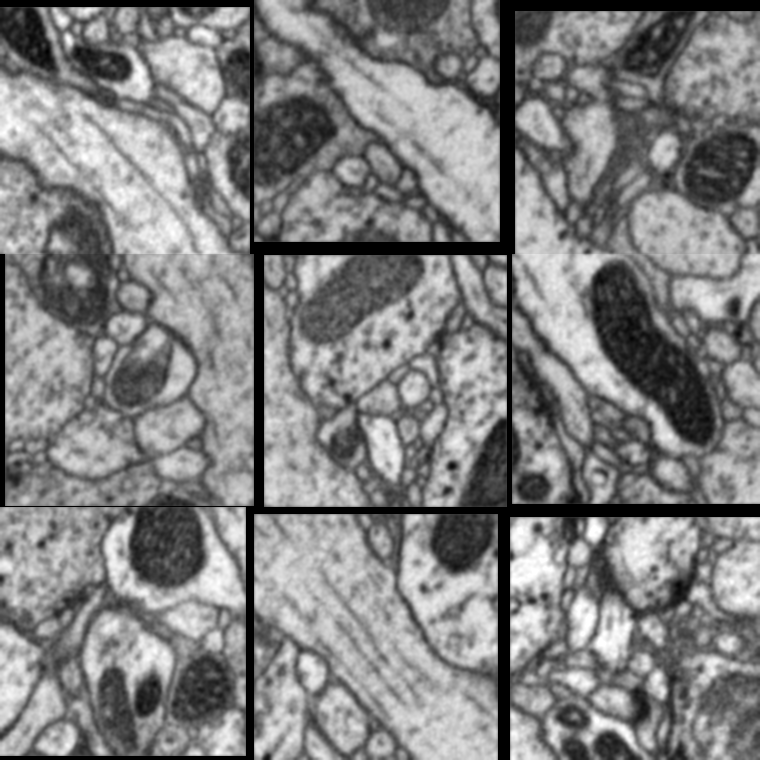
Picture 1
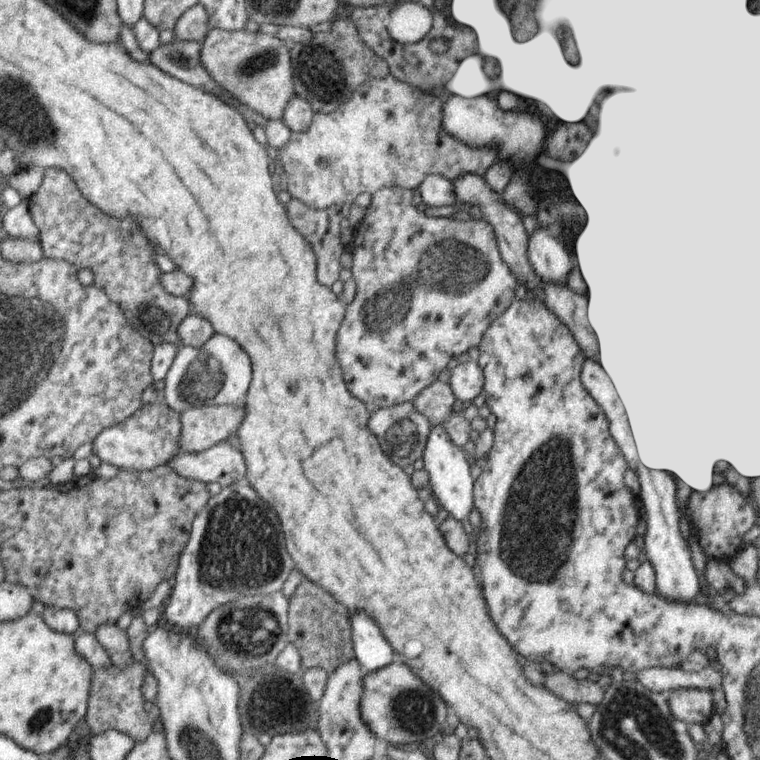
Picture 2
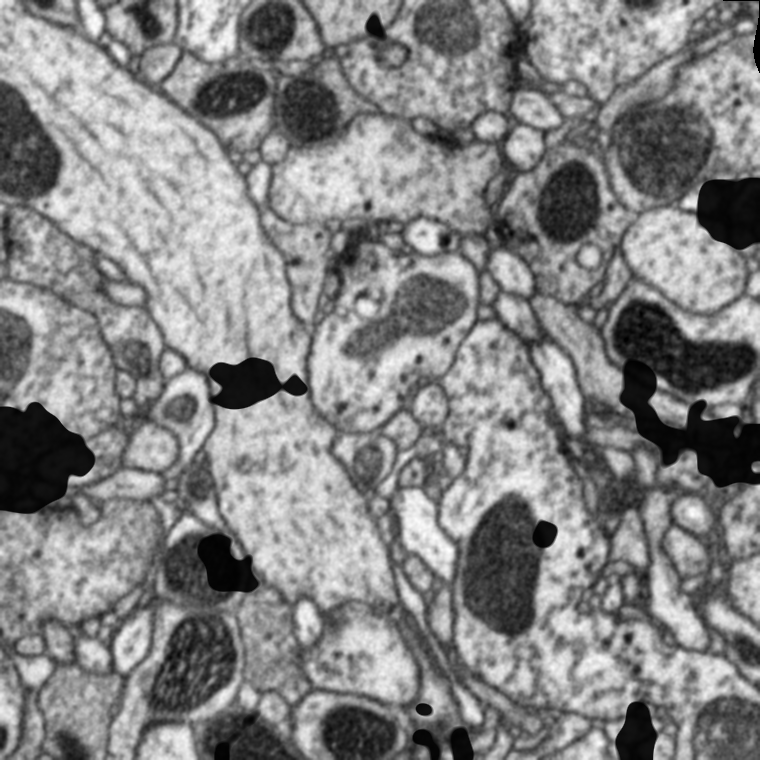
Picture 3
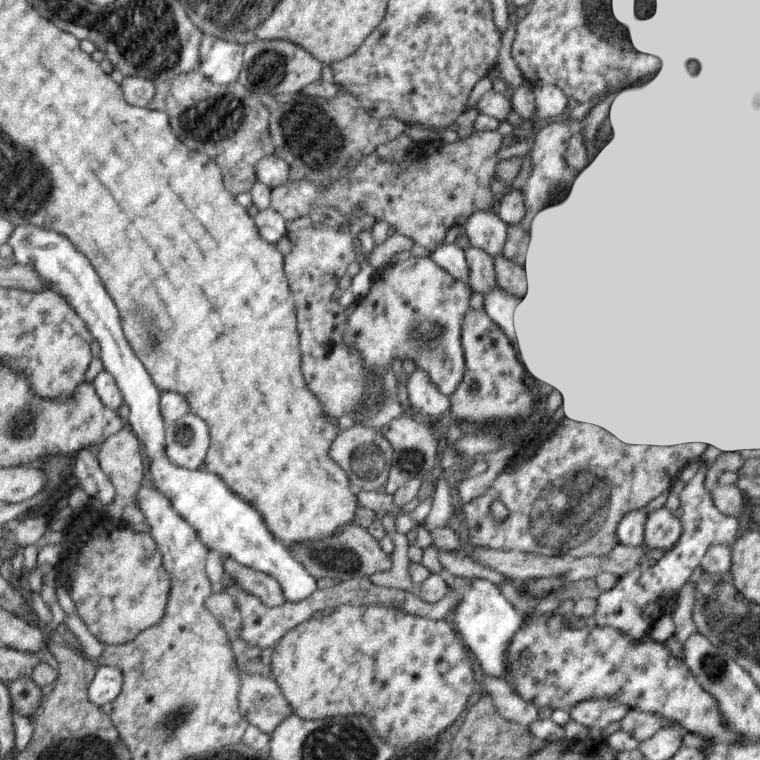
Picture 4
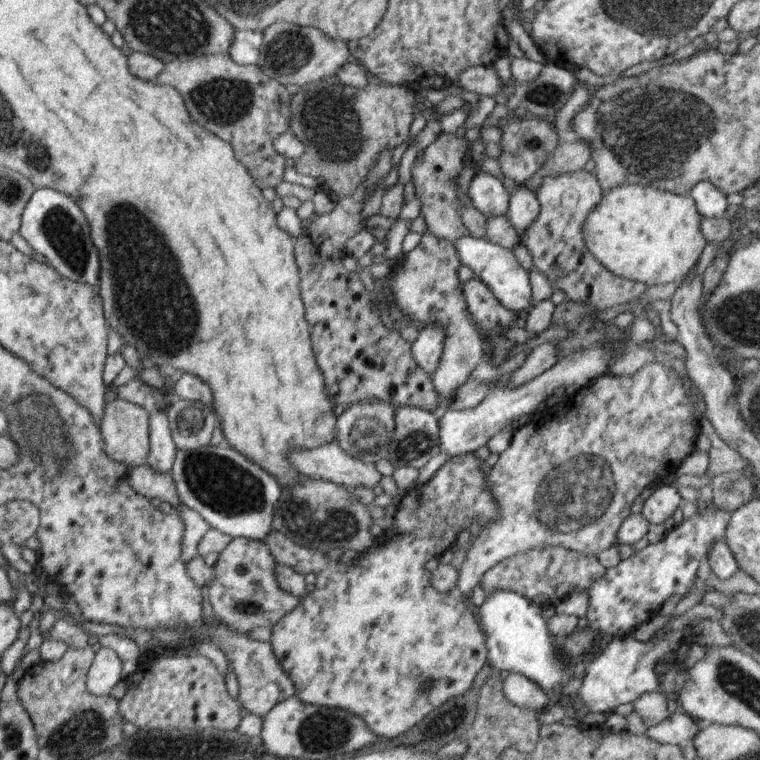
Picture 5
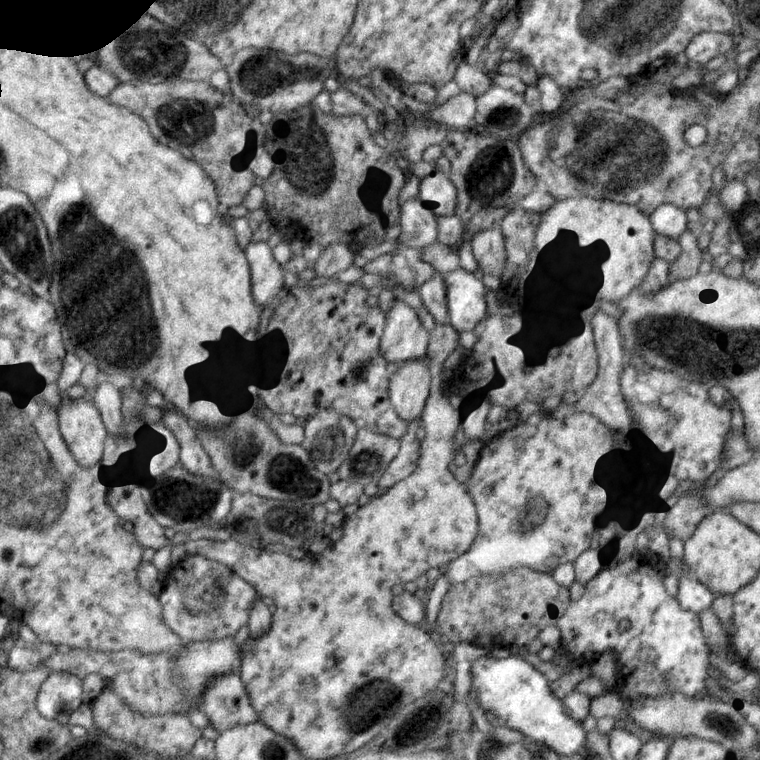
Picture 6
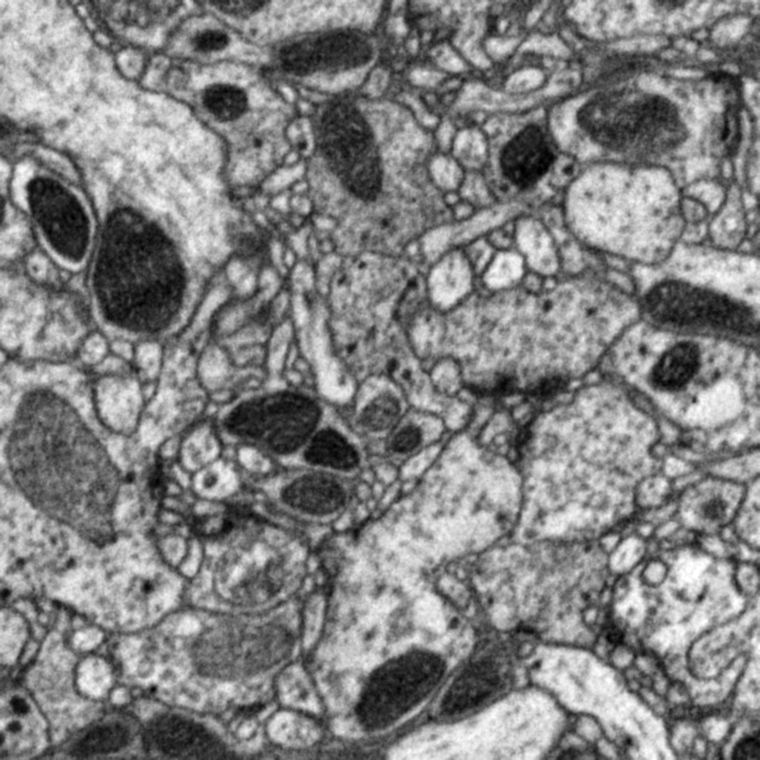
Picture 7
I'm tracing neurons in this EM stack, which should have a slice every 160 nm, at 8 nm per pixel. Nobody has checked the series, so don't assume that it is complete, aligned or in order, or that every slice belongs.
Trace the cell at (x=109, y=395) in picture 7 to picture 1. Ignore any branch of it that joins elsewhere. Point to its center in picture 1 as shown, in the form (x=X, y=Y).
(x=162, y=430)

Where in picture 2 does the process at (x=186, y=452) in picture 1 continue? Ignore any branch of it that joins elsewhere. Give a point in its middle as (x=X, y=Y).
(x=222, y=463)

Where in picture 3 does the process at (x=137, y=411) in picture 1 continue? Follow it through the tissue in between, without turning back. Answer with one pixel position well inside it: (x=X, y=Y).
(x=185, y=406)

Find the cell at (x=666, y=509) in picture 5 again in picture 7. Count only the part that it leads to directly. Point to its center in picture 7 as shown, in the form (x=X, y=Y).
(x=653, y=492)

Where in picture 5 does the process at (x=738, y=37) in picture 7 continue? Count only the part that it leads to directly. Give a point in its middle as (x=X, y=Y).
(x=751, y=16)

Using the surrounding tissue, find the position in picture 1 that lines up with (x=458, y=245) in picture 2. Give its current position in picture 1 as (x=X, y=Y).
(x=389, y=231)

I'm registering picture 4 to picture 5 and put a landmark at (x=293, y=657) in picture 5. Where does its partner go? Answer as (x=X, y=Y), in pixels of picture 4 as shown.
(x=292, y=677)

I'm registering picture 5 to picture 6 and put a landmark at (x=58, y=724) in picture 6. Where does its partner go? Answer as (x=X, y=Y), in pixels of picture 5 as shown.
(x=103, y=707)

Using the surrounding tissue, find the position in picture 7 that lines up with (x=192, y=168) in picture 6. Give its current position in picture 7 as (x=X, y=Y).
(x=230, y=149)

